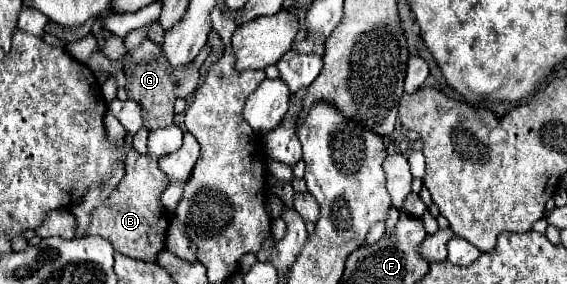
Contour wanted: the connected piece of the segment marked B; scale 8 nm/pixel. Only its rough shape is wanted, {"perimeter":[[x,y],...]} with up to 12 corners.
{"perimeter":[[125,155],[125,177],[93,211],[87,235],[157,263],[169,179],[157,157]]}

